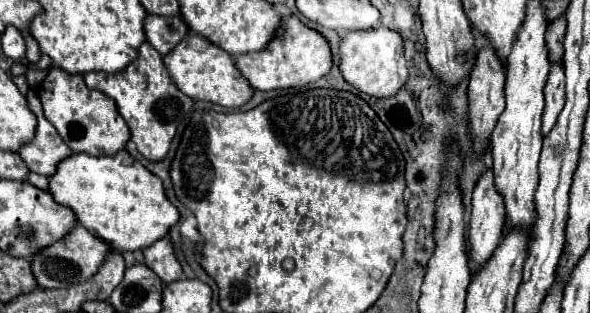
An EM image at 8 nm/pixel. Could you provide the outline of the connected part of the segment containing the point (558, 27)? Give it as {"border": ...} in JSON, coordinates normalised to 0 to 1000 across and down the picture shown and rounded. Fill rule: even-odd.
{"border":[[[947,51],[941,70],[934,70],[927,83],[924,147],[931,160],[931,192],[937,204],[954,204],[954,121],[958,121],[958,96],[961,96],[958,51]]]}

